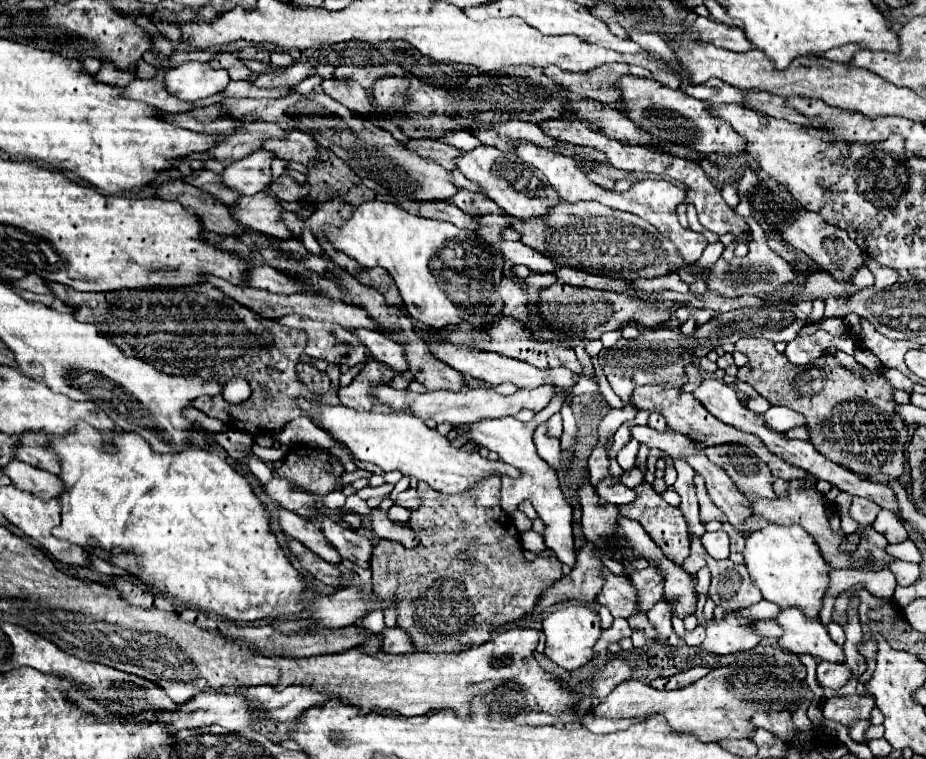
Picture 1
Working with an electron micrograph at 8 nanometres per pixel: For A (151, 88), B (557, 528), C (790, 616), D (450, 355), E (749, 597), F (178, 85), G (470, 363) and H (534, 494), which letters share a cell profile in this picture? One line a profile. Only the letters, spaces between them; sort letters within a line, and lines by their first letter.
A
B H
C
D G
E
F

